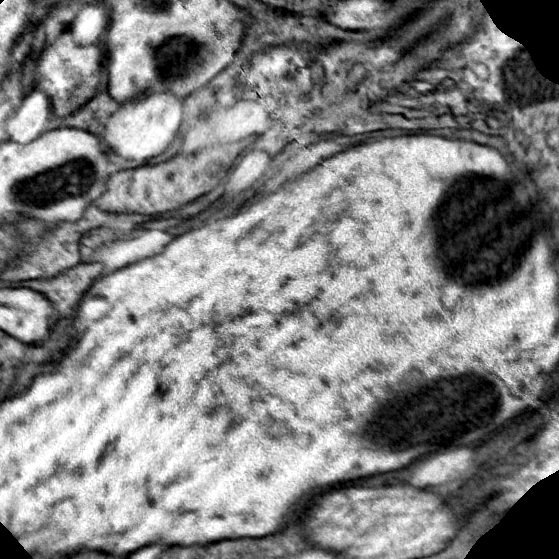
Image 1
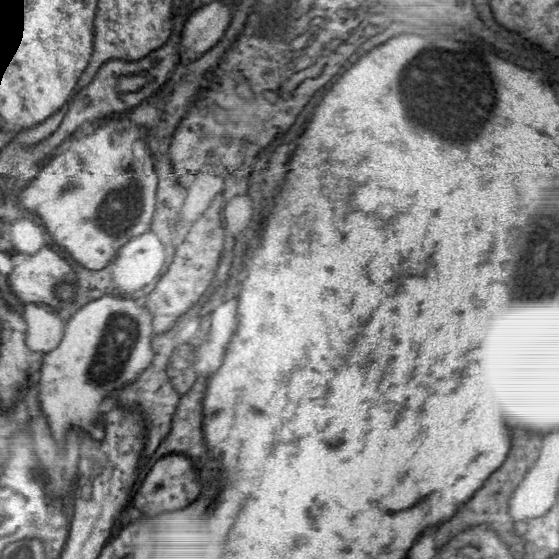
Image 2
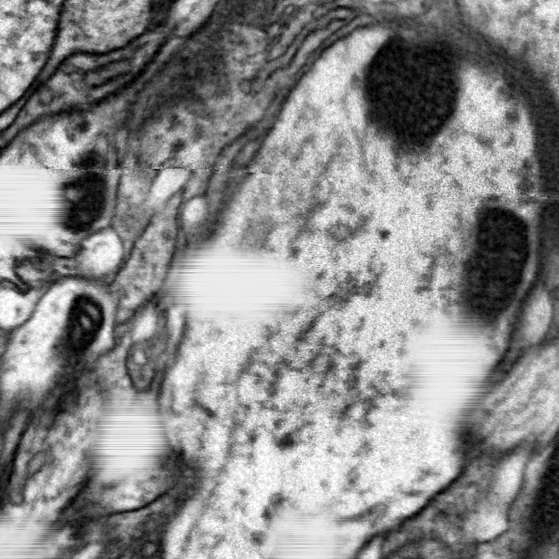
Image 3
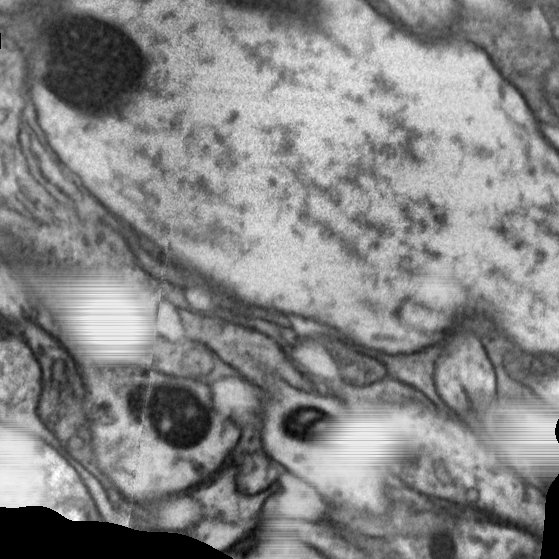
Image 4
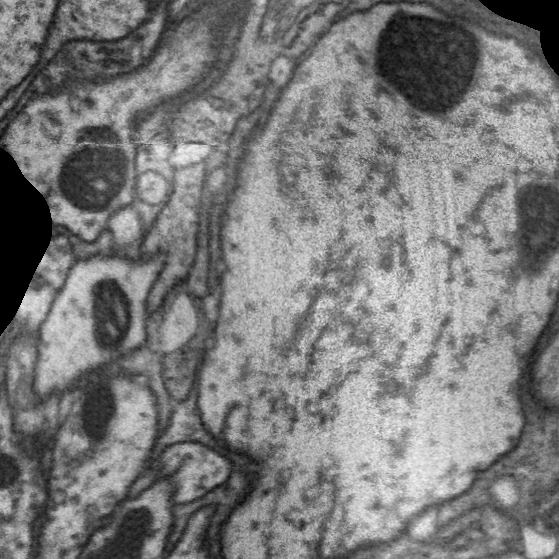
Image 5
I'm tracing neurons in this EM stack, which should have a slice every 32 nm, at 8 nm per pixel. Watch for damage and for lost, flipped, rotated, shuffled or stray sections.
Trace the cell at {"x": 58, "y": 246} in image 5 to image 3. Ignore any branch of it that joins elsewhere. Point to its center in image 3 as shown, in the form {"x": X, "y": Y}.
{"x": 34, "y": 274}

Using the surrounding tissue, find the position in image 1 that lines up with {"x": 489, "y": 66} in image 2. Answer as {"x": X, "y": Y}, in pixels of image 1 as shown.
{"x": 538, "y": 241}

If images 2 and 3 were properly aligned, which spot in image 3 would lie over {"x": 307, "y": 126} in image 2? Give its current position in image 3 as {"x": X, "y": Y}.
{"x": 273, "y": 125}

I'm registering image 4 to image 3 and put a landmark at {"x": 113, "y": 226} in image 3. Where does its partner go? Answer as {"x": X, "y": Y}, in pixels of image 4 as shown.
{"x": 205, "y": 384}

